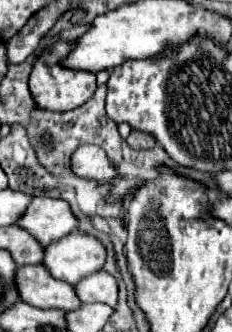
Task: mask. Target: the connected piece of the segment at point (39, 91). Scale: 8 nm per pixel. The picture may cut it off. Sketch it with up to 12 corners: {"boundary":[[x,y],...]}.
{"boundary":[[58,39],[30,73],[42,109],[70,111],[96,91],[96,75],[60,69],[72,49]]}

